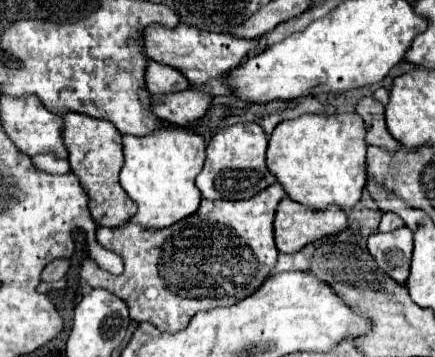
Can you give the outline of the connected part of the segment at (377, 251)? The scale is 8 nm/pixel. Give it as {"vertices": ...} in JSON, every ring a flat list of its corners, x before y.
{"vertices":[[404,226,386,234,376,232,368,238,372,258,378,262,380,270,384,270,398,284,406,284,410,274,412,236,414,232,408,226]]}

